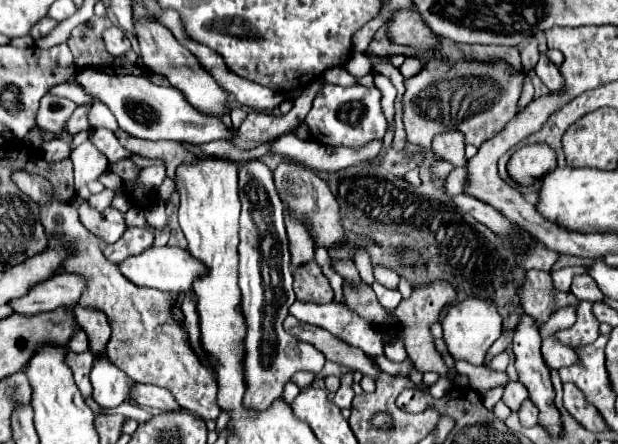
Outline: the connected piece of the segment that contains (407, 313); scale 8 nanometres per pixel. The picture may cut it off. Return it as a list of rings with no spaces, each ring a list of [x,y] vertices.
[[[434,283],[430,287],[422,287],[422,289],[414,289],[412,297],[402,301],[398,307],[396,307],[396,317],[398,317],[398,325],[402,327],[404,331],[404,337],[406,337],[406,351],[410,355],[410,361],[416,365],[416,369],[420,373],[426,373],[426,371],[436,371],[440,377],[448,375],[448,367],[444,365],[440,353],[434,349],[434,343],[432,343],[432,335],[430,335],[430,325],[438,321],[440,317],[440,311],[456,299],[456,293],[454,289],[448,285],[448,283]]]

